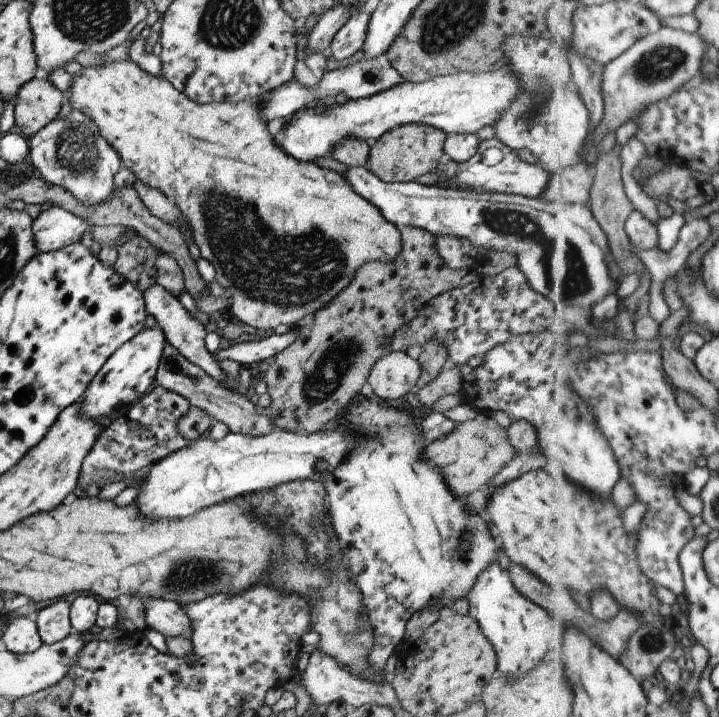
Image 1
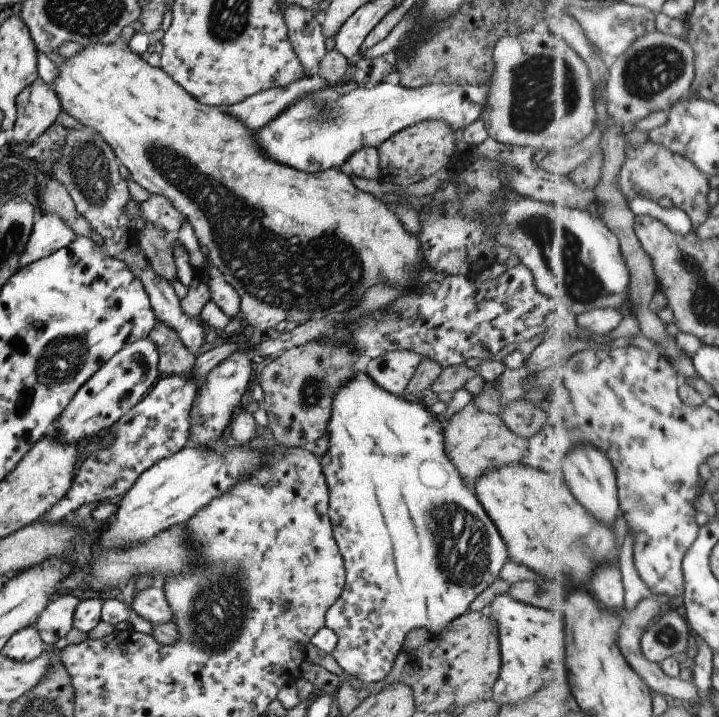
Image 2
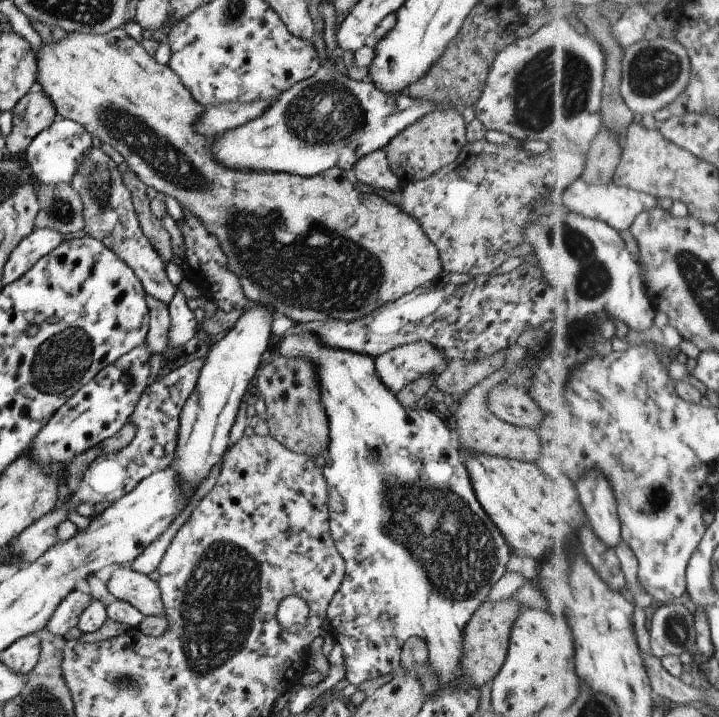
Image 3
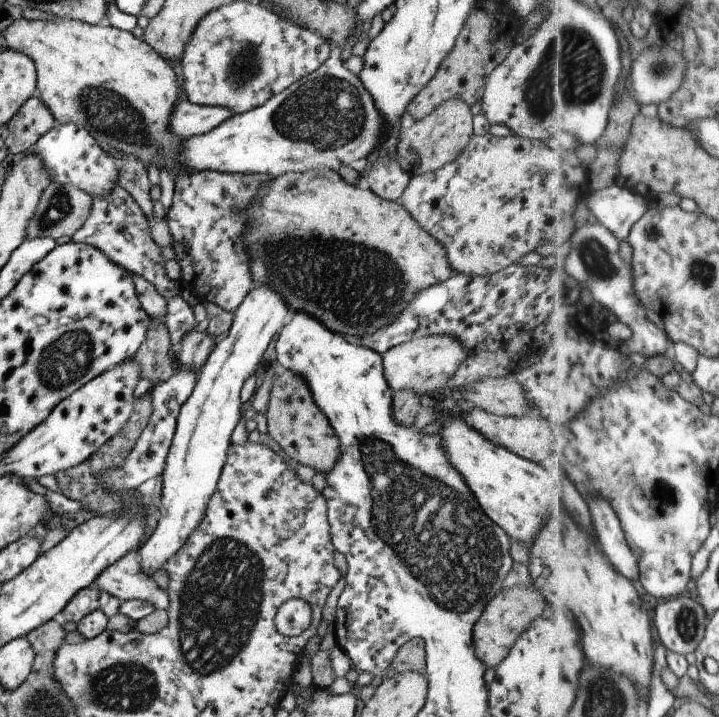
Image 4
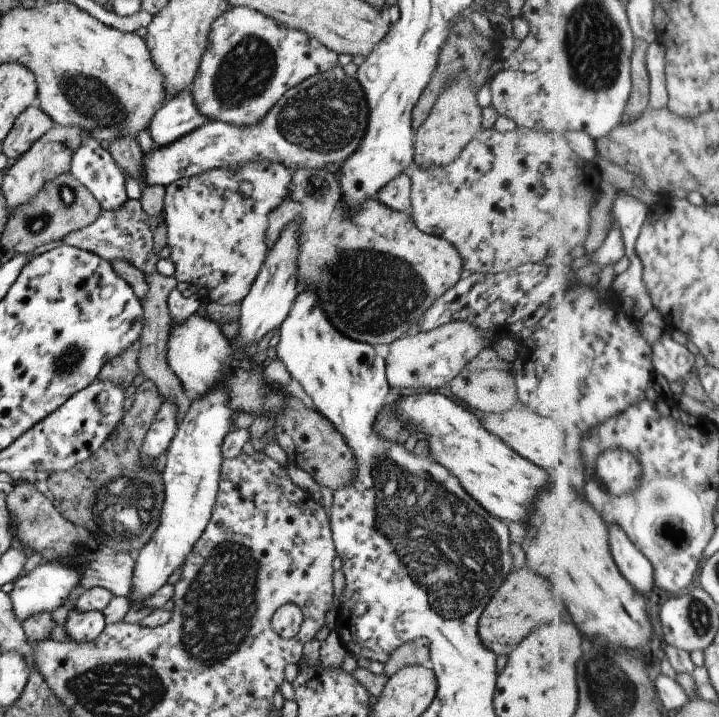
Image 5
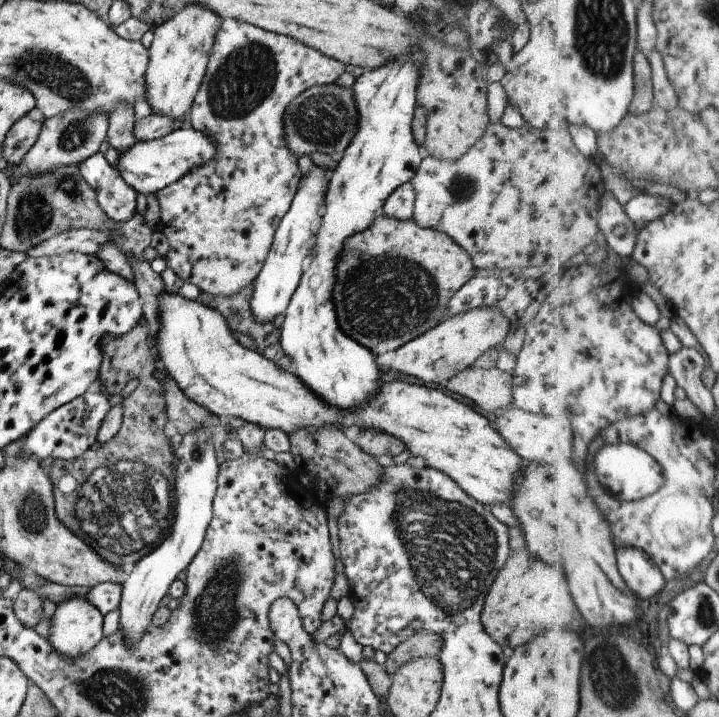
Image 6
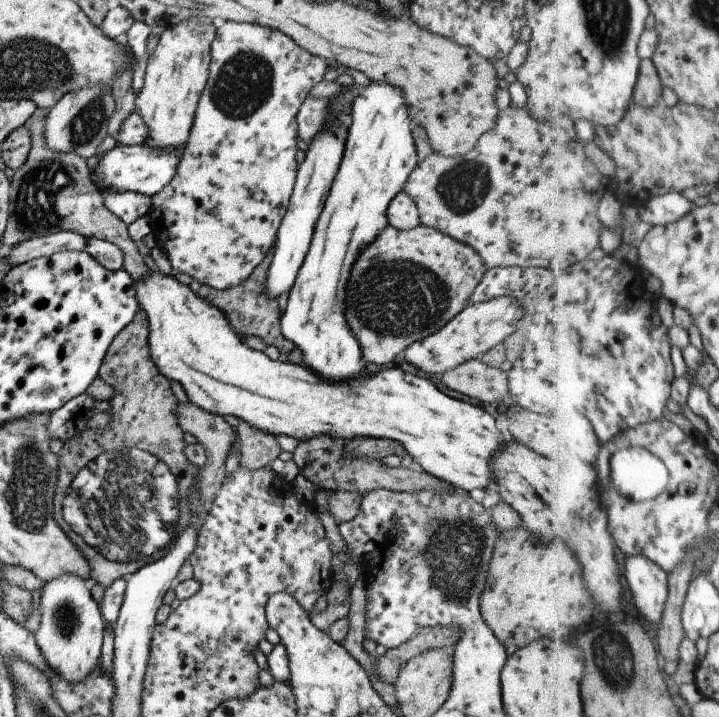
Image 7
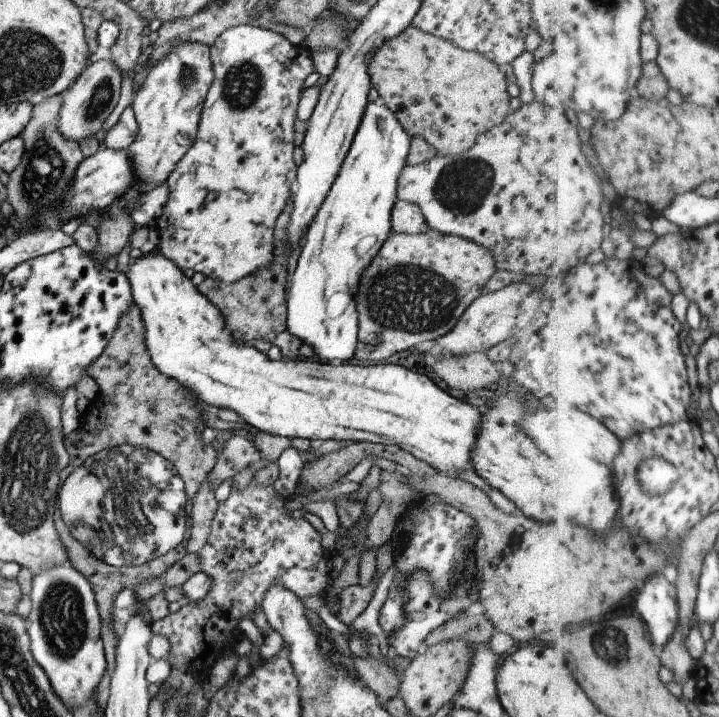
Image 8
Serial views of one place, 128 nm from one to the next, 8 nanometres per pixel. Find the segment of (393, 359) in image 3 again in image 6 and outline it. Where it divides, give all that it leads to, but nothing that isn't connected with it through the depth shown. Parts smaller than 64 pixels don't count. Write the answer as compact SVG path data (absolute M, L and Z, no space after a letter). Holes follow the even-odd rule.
M474 308L447 317L438 326L432 328L432 330L427 330L424 334L418 335L418 338L413 338L410 342L406 342L404 346L400 346L398 350L394 351L394 360L392 360L391 368L394 372L400 372L404 376L420 378L426 384L444 385L458 372L472 367L476 360L478 360L478 357L482 356L484 352L502 345L510 331L510 320L502 314L500 308Z

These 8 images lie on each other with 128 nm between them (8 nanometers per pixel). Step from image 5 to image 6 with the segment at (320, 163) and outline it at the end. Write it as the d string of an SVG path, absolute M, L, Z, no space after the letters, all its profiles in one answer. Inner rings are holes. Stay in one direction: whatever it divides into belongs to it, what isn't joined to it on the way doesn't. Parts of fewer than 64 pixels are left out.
M335 82L311 86L294 98L286 110L284 139L286 146L297 158L312 152L342 154L350 146L358 130L358 108L351 88L342 88ZM191 126L175 130L162 138L150 141L136 141L128 150L118 152L118 163L114 170L120 174L120 178L132 186L134 190L145 194L154 194L167 186L174 184L182 178L186 172L190 172L196 166L202 166L214 158L216 154L216 142L212 137L208 138L202 132L196 132Z

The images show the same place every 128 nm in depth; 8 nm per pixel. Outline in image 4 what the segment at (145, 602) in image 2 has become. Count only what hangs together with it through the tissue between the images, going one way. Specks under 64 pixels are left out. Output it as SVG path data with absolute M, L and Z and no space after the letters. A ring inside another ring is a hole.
M137 550L124 554L120 560L106 566L92 587L108 592L118 600L132 599L152 602L156 609L167 609L167 591L160 588L151 576L146 576L136 561Z

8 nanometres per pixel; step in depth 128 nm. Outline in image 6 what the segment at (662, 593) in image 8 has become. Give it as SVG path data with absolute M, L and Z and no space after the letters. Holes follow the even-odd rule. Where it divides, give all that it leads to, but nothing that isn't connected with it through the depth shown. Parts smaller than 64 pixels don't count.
M623 544L619 547L618 556L621 573L640 600L660 594L668 584L665 571L645 550Z

